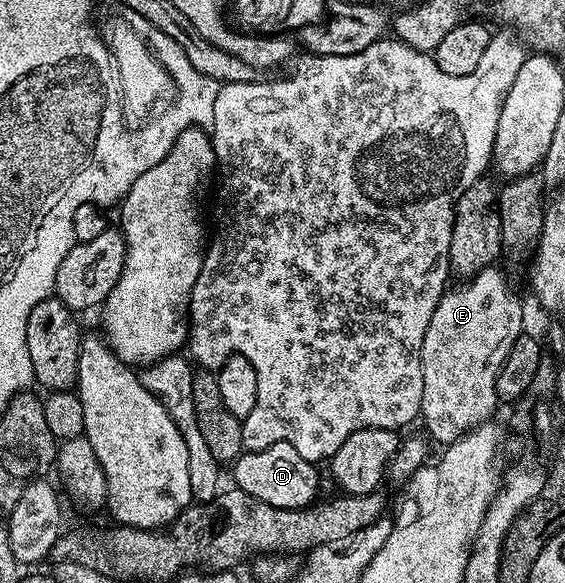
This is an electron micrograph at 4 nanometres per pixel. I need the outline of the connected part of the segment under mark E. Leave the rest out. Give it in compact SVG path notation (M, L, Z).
M499 267L483 269L474 277L466 278L454 289L448 288L433 311L433 319L429 319L429 331L425 331L425 339L421 347L421 363L423 364L423 390L421 391L421 422L427 428L426 436L440 441L446 447L461 439L471 429L484 425L496 415L497 375L505 363L505 355L509 355L509 347L518 337L524 336L523 305L517 294L511 290L505 274Z

